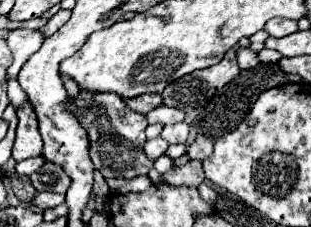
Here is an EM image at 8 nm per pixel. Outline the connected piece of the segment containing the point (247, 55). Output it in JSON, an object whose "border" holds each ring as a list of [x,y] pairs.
{"border":[[[237,47],[237,59],[239,59],[241,69],[251,69],[259,63],[257,53],[253,53],[251,49],[243,49],[243,47]]]}

